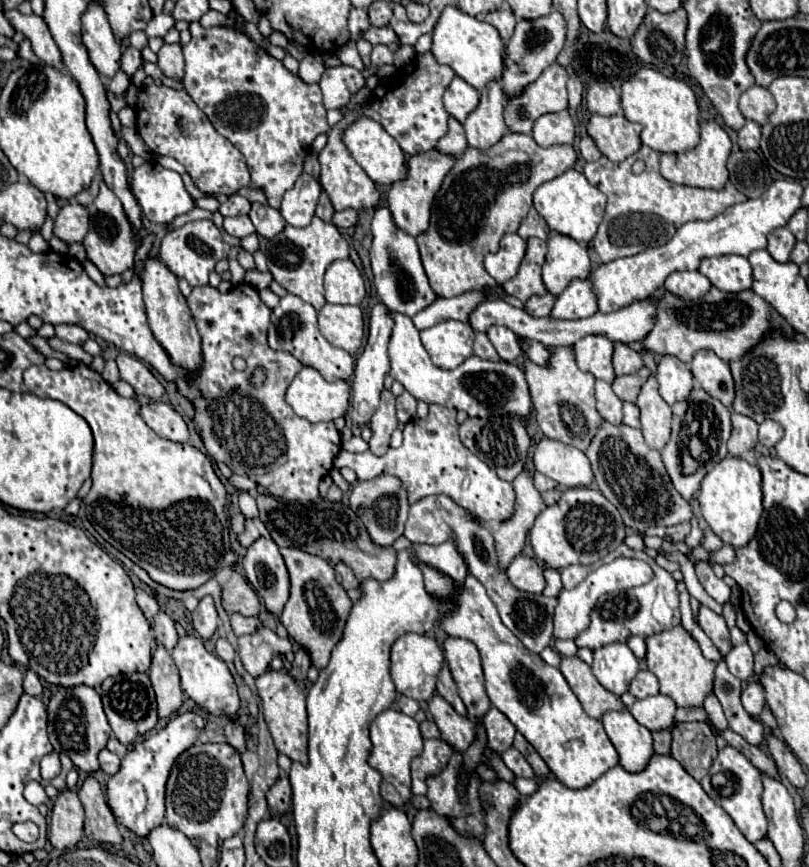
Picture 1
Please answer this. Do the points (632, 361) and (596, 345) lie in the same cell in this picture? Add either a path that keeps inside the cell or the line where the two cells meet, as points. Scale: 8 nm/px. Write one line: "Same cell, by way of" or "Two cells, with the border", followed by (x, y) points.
Two cells, with the border (614, 344), (612, 361), (613, 368), (617, 376)

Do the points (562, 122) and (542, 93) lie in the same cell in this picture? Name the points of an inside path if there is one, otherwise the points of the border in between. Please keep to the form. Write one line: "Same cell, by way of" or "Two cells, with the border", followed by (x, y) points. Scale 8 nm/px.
Two cells, with the border (532, 134), (534, 123), (536, 123), (536, 121), (540, 117), (542, 117), (542, 115), (567, 110)

